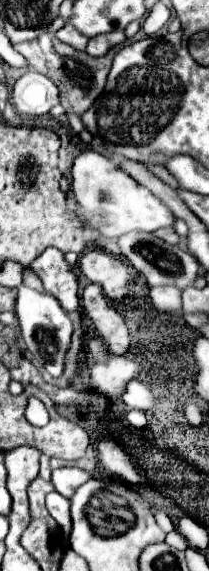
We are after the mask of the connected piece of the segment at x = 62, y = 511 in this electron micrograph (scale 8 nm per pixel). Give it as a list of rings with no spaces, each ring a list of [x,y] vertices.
[[[50,493],[46,497],[46,507],[50,511],[50,515],[56,519],[56,523],[60,525],[64,537],[70,535],[72,523],[70,523],[70,501],[66,497],[62,497],[60,493]]]

